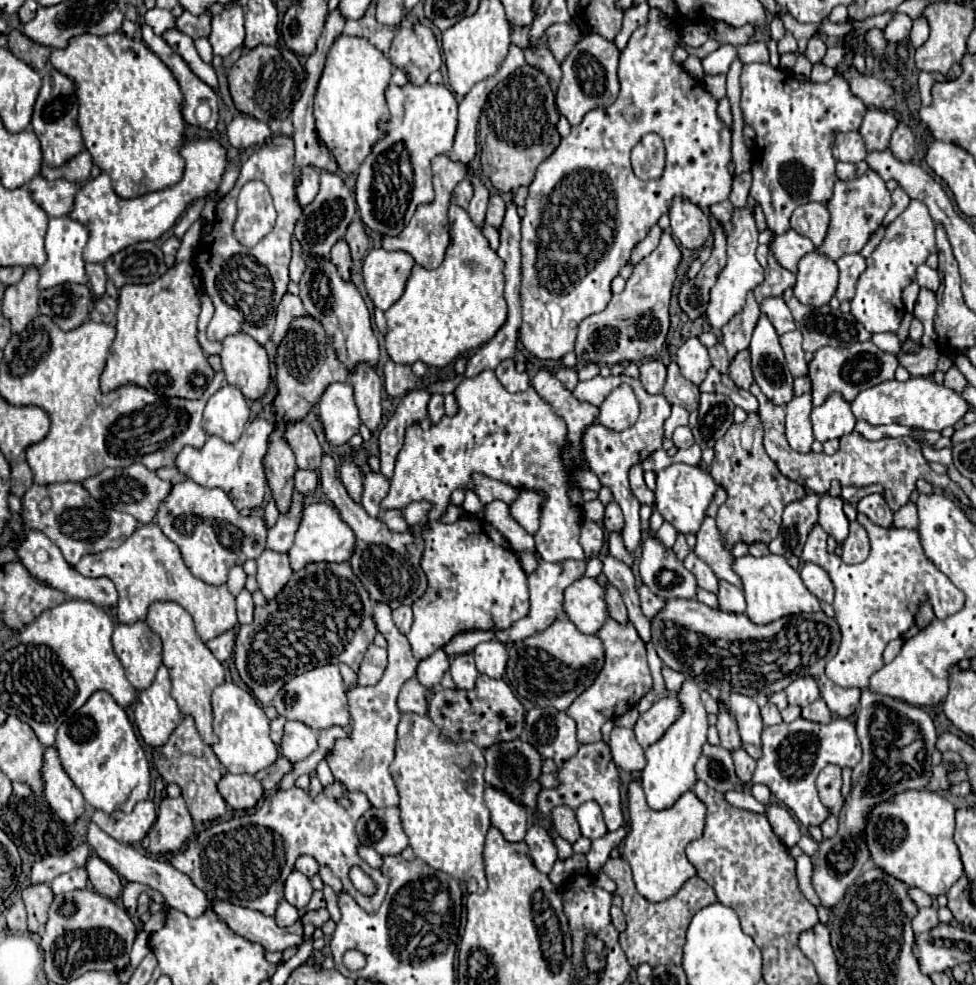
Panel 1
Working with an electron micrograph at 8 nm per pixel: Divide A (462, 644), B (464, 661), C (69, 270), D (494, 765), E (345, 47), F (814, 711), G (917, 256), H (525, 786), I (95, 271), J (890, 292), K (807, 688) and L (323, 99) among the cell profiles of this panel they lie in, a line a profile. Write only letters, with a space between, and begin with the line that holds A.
A
B
C
D H
E L
F
G J
I
K

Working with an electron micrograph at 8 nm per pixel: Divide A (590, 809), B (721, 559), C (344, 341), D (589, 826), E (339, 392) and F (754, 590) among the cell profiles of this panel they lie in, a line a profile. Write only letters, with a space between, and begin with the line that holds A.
A D
B
C
E
F

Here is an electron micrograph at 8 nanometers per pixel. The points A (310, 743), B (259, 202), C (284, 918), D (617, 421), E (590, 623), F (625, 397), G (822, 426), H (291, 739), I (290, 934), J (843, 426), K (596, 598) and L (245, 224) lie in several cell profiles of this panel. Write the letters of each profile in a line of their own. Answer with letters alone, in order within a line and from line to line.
A H
B L
C
D F
E K
G J
I

